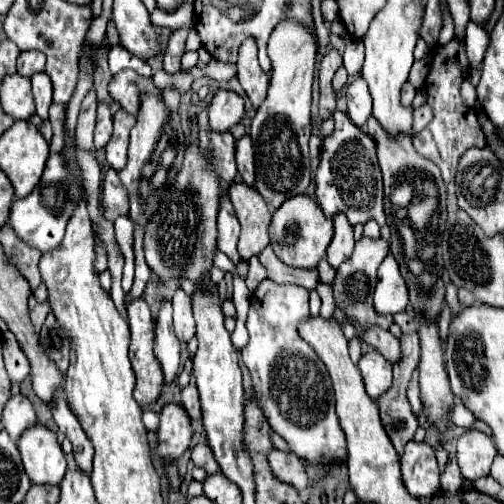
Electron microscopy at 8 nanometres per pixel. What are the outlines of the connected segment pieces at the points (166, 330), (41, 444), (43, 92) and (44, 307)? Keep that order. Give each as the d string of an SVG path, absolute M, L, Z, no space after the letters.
M170 299L160 301L160 311L154 325L154 353L164 369L164 381L172 383L180 365L180 341L172 329Z
M44 425L26 429L18 441L26 475L36 485L60 485L66 473L66 457L56 441L56 435Z
M36 73L32 77L32 95L36 103L36 113L42 119L48 119L48 107L52 105L52 83L46 73Z
M34 295L28 297L28 315L30 315L30 321L32 321L36 333L40 333L40 327L42 327L42 323L44 323L48 311L50 311L48 301L46 301L46 303L36 303Z

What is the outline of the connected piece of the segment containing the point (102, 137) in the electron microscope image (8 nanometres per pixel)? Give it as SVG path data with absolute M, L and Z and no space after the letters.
M98 103L98 117L96 117L96 129L94 129L94 145L96 149L106 147L112 135L112 113L106 103Z

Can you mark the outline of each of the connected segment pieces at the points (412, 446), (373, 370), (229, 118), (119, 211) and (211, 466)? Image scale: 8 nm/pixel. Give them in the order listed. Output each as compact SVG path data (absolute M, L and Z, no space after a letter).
M410 441L400 457L402 481L412 497L432 497L440 489L436 455L428 443Z
M378 351L364 353L358 361L358 369L362 373L366 393L374 401L392 385L392 365Z
M216 91L208 117L210 117L210 129L216 133L226 133L230 127L240 123L244 115L244 101L234 91Z
M108 169L102 181L102 209L106 219L116 219L118 215L128 215L126 189L118 179L116 169Z
M198 443L196 447L192 447L192 461L194 461L196 467L206 469L210 475L220 471L220 465L216 463L212 449L208 445L204 445L204 443Z

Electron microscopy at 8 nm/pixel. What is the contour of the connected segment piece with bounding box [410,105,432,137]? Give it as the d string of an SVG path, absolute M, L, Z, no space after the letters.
M428 105L414 109L414 121L412 121L412 133L410 135L414 137L416 133L420 133L430 121L432 121L432 109Z

